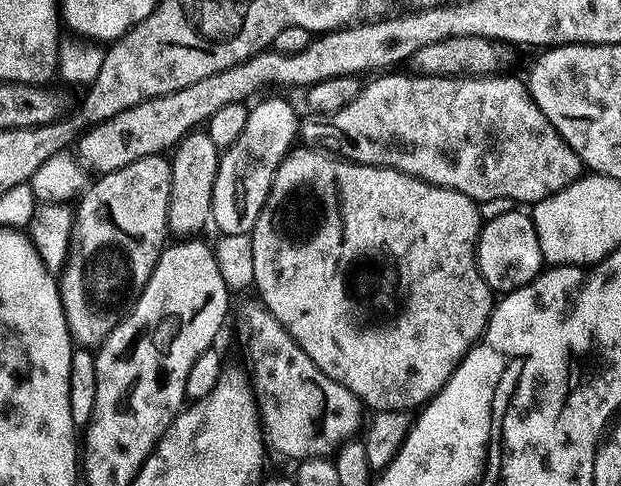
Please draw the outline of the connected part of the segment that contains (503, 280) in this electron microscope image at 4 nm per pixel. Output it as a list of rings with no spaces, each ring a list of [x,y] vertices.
[[[515,210],[510,213],[501,214],[493,220],[487,221],[481,227],[480,238],[476,242],[476,265],[480,268],[482,278],[496,294],[507,294],[515,288],[521,288],[536,279],[542,271],[544,255],[538,246],[538,234],[532,221],[531,215],[524,210]]]

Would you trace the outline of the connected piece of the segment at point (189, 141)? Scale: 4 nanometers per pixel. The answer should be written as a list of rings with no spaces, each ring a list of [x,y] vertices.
[[[193,130],[181,140],[170,156],[172,181],[169,186],[167,231],[176,238],[192,238],[209,223],[212,214],[214,178],[220,165],[221,153],[210,142],[207,131]]]

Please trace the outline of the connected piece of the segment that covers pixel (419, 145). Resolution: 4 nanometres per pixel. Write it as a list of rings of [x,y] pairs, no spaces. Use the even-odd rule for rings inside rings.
[[[380,74],[376,77],[377,80],[372,80],[369,84],[365,83],[363,87],[361,87],[360,91],[357,93],[356,97],[353,98],[348,104],[342,106],[338,111],[334,112],[330,119],[320,118],[317,119],[316,125],[312,128],[312,136],[317,140],[320,144],[328,144],[332,143],[334,147],[337,148],[339,155],[343,157],[343,159],[351,160],[353,164],[375,164],[377,168],[396,168],[399,172],[404,172],[408,176],[417,176],[419,180],[425,180],[427,184],[437,184],[440,188],[453,188],[454,190],[458,190],[462,194],[466,194],[472,200],[477,202],[483,202],[485,200],[490,199],[512,199],[515,201],[517,205],[520,206],[531,206],[537,204],[539,200],[545,200],[547,196],[553,196],[554,194],[558,194],[562,189],[566,186],[570,186],[576,180],[580,179],[582,175],[582,165],[580,162],[580,155],[574,151],[572,147],[569,146],[568,141],[563,140],[562,137],[558,134],[558,130],[553,124],[548,121],[546,118],[546,114],[542,112],[540,107],[536,105],[534,98],[532,97],[532,93],[528,91],[527,83],[523,79],[515,80],[512,76],[500,76],[504,74],[484,74],[479,78],[457,78],[454,76],[422,76],[419,74],[407,74],[408,76],[386,76],[390,74]]]

